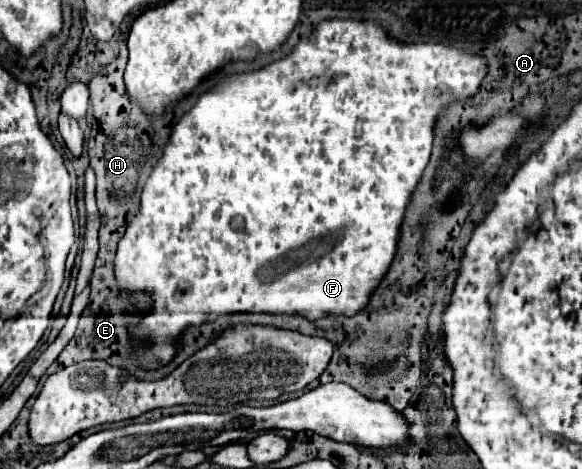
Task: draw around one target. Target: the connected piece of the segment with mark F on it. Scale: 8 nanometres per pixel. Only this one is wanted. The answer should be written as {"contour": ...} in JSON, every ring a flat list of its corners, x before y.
{"contour":[[330,19,330,21,322,21,312,33,310,37,304,37,290,55,282,57,280,61,268,65,266,69,260,69,260,71,254,71,254,73,240,73,240,75,234,75,234,77,228,77,224,79,218,87,214,87,212,91,204,93,196,105,174,125,172,129,172,135,170,135,170,141,164,149,164,155,160,159,160,163,154,167,148,183,144,185,144,191,142,191,142,203,140,203,140,211,138,215,134,217,134,221,130,223,130,227,126,229,124,237,120,239,118,243,118,253,116,253,116,277,118,277,118,287,120,291,134,291,134,289,142,289,142,291,148,291,152,293,152,312,147,310,147,307,128,307,128,313,142,313,144,319,140,323,128,323,126,327,132,325,134,327,128,327,128,330,133,330,134,337,138,337,140,341,144,341,146,337,152,339,152,349,148,351,148,355,144,357,144,367,156,367,158,363,168,363,176,351,174,347,174,341,176,337,190,325,200,325,204,321,212,321,216,319,216,315,220,313,232,313,232,311,270,311,270,313,300,313,304,315,306,319,314,321,322,315,354,315,358,311,362,311,368,303,368,295,376,289,376,285,380,283,380,279,384,277,384,273,388,271,392,259,394,259,394,253,396,253,396,241,398,241,398,227,402,223,402,217,404,217,404,207,410,199,410,193,412,189,416,187,428,159,430,159,430,153,432,153,432,127,434,127,434,119,438,117,438,113,442,111,444,105,448,105,450,101,454,99,460,99,460,97,470,97,472,93,476,93,482,77,486,73,486,61,484,57,480,55,474,55,474,53,466,53,466,51,460,51,460,49,454,49,454,47,446,47,446,45,440,45,440,43,422,43,422,45,404,45,404,43,398,43,394,39,388,39,384,29,380,29,378,25,372,25,372,23,362,23,362,21,354,21,354,19]]}

